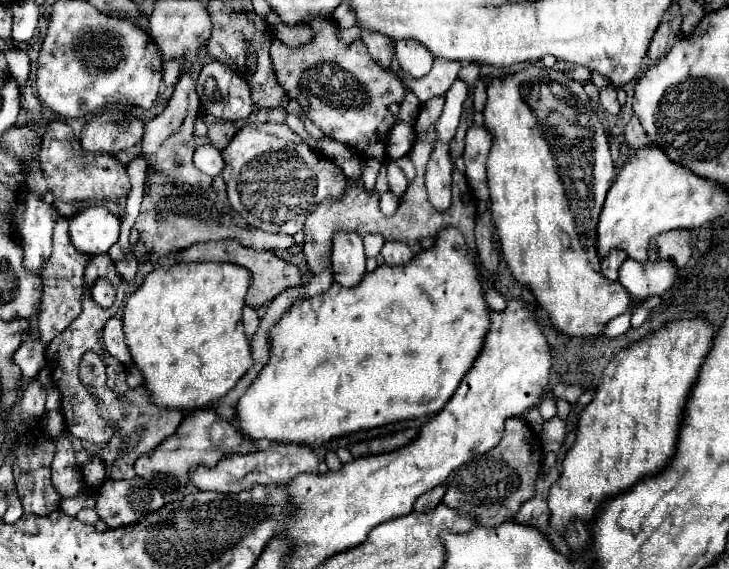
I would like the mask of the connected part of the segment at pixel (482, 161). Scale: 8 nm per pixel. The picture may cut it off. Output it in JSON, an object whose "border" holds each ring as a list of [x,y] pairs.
{"border":[[[471,124],[465,136],[465,152],[463,152],[463,160],[467,166],[465,176],[477,200],[483,200],[483,202],[489,200],[489,188],[485,178],[489,148],[491,148],[491,134],[485,128]]]}

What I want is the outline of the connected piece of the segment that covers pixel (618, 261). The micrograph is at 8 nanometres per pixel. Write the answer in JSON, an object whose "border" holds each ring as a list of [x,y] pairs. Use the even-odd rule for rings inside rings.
{"border":[[[613,250],[613,252],[601,262],[603,276],[605,276],[607,280],[617,280],[617,270],[619,270],[619,266],[623,264],[625,258],[627,258],[627,256],[625,256],[623,250]]]}

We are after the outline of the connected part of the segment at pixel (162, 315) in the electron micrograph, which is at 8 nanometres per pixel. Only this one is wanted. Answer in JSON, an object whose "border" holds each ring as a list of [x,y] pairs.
{"border":[[[183,262],[149,272],[123,308],[125,340],[157,406],[195,410],[225,396],[253,366],[241,310],[251,284],[247,268],[229,262]]]}

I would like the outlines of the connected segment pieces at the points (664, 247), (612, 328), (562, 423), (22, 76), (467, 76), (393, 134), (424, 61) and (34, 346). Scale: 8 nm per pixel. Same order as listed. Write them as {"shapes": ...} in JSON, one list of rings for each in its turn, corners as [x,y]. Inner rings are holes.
{"shapes":[[[[675,228],[655,236],[649,244],[649,260],[673,260],[677,268],[683,268],[691,258],[691,234],[689,230]]],[[[625,313],[619,315],[610,320],[603,330],[603,336],[605,338],[617,338],[621,334],[627,332],[627,328],[630,328],[631,313]]],[[[555,416],[551,420],[544,423],[543,430],[543,446],[549,446],[549,452],[559,452],[563,448],[565,442],[565,434],[567,434],[567,420]]],[[[11,50],[7,52],[7,62],[9,62],[9,72],[11,78],[17,82],[19,90],[25,90],[25,84],[29,80],[29,58],[21,50]]],[[[463,64],[457,78],[463,80],[465,84],[469,84],[469,90],[473,90],[475,80],[479,78],[479,64]]],[[[395,122],[395,126],[389,132],[389,138],[387,138],[387,156],[389,158],[401,158],[401,156],[409,154],[413,140],[415,140],[413,124]]],[[[411,40],[395,42],[395,50],[401,70],[411,74],[413,78],[425,76],[433,66],[433,54],[421,42],[411,42]]],[[[27,338],[13,354],[13,360],[27,378],[35,378],[35,374],[39,374],[39,370],[45,366],[45,344],[39,338]]]]}

